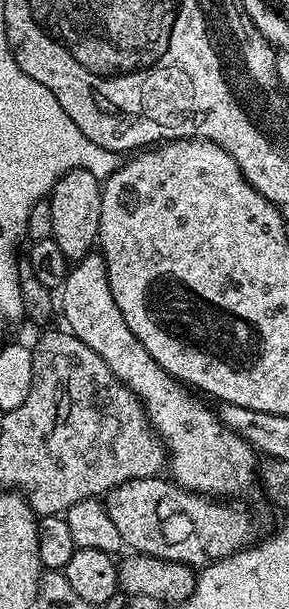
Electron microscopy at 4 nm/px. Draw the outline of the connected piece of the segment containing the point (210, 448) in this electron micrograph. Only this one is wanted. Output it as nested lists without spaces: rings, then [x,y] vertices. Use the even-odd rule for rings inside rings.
[[[91,251],[78,260],[66,276],[60,296],[60,313],[70,324],[67,325],[69,332],[80,339],[80,343],[92,347],[92,351],[104,359],[108,371],[119,377],[141,401],[154,432],[166,446],[168,473],[174,484],[211,499],[238,499],[253,485],[255,488],[260,477],[259,454],[243,437],[233,433],[217,412],[205,405],[207,402],[201,396],[168,375],[168,371],[144,351],[144,343],[132,335],[132,327],[124,323],[120,307],[116,307],[116,299],[112,299],[106,261],[101,252]]]

